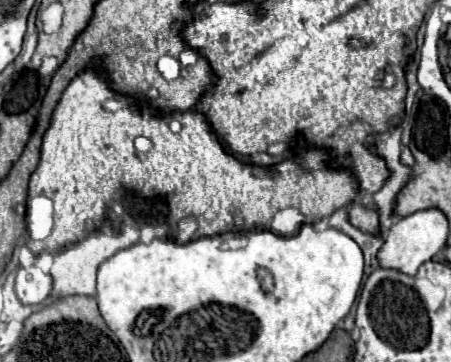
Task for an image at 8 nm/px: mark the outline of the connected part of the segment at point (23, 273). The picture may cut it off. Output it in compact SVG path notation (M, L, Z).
M26 266L16 274L16 296L26 306L44 302L50 294L50 288L50 274L44 274L38 266Z

